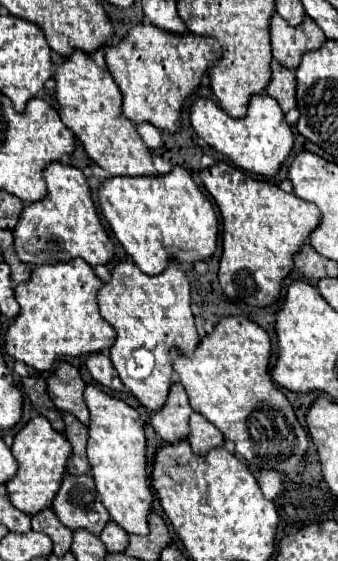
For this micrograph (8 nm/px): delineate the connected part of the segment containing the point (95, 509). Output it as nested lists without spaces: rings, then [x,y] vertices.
[[[64,475],[52,509],[58,519],[72,531],[86,529],[92,535],[100,535],[110,521],[110,513],[102,505],[90,475]]]

